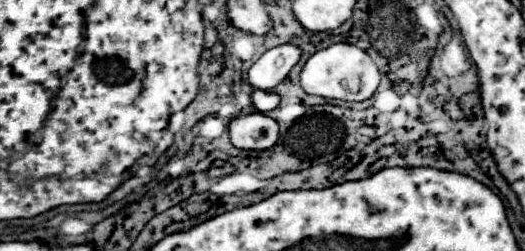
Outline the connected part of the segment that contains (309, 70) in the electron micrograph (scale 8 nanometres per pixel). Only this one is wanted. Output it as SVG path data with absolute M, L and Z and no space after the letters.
M336 43L328 49L314 53L302 73L300 83L306 93L320 95L324 99L342 99L342 101L366 101L374 95L380 85L380 71L374 61L366 53L358 53L360 49L348 43Z

